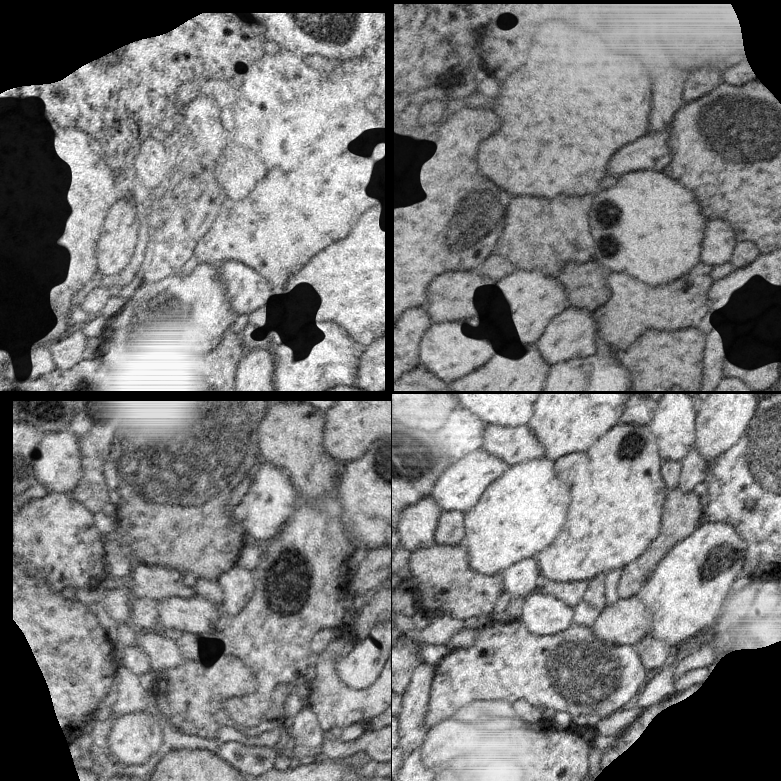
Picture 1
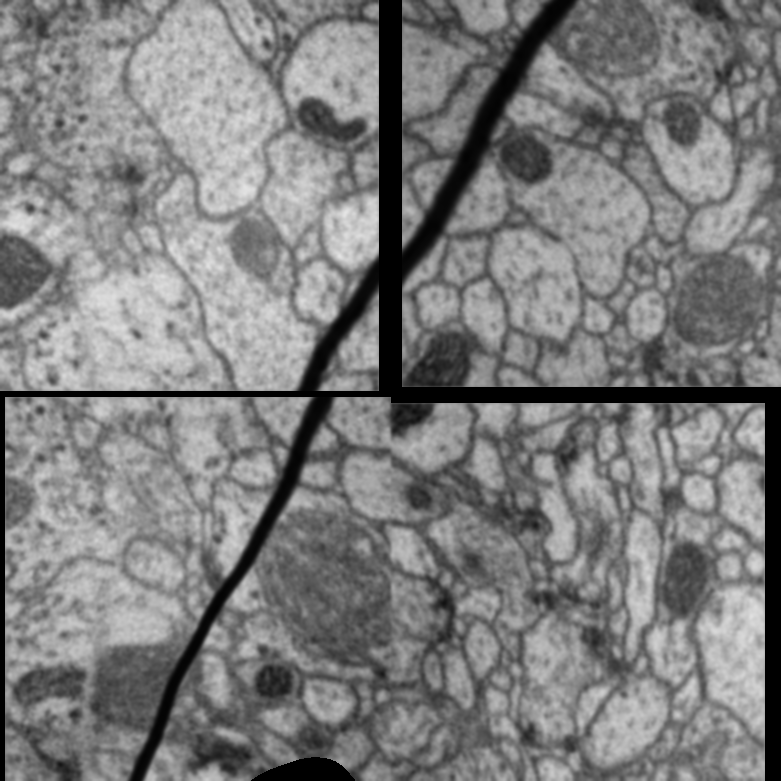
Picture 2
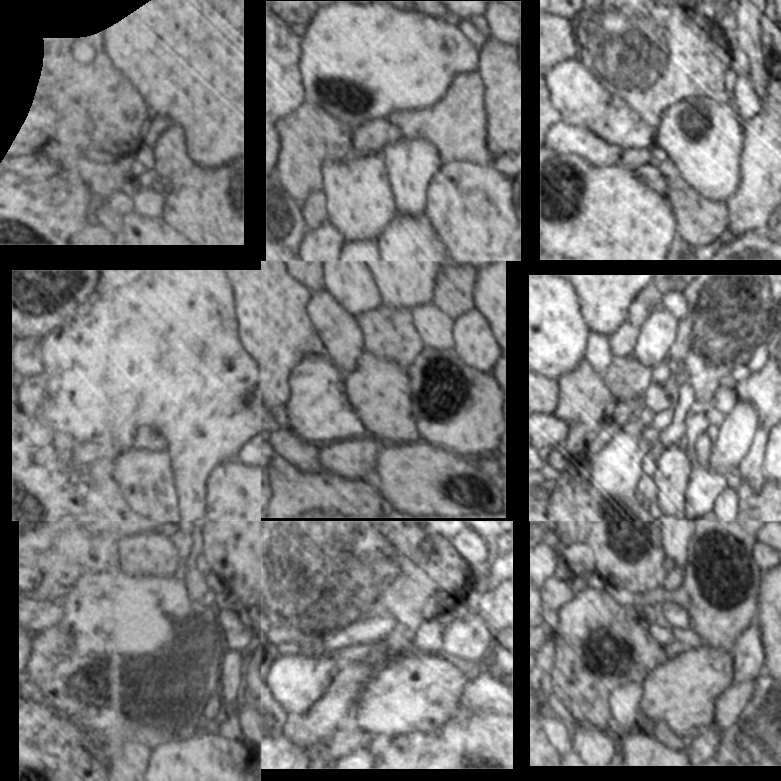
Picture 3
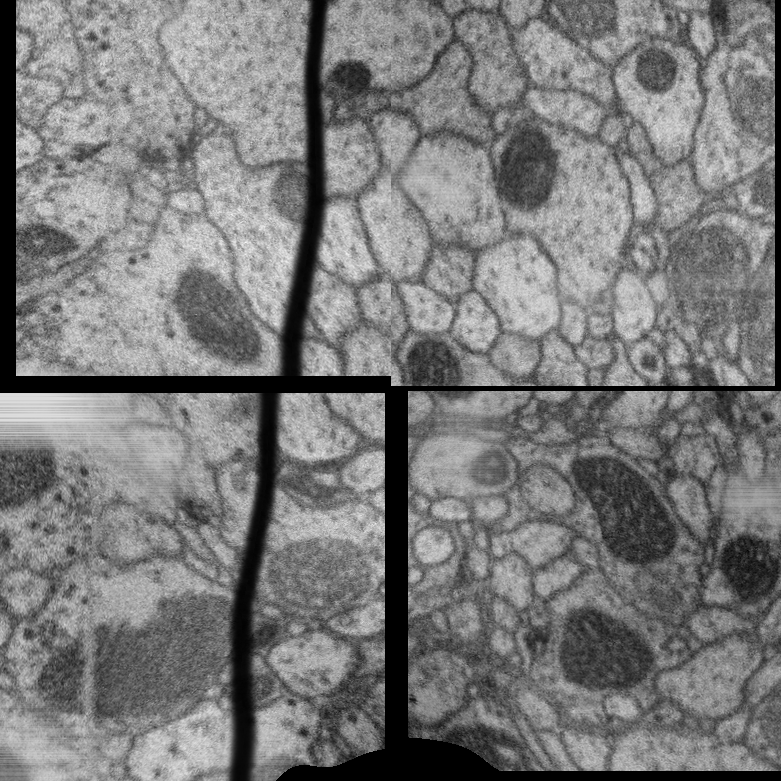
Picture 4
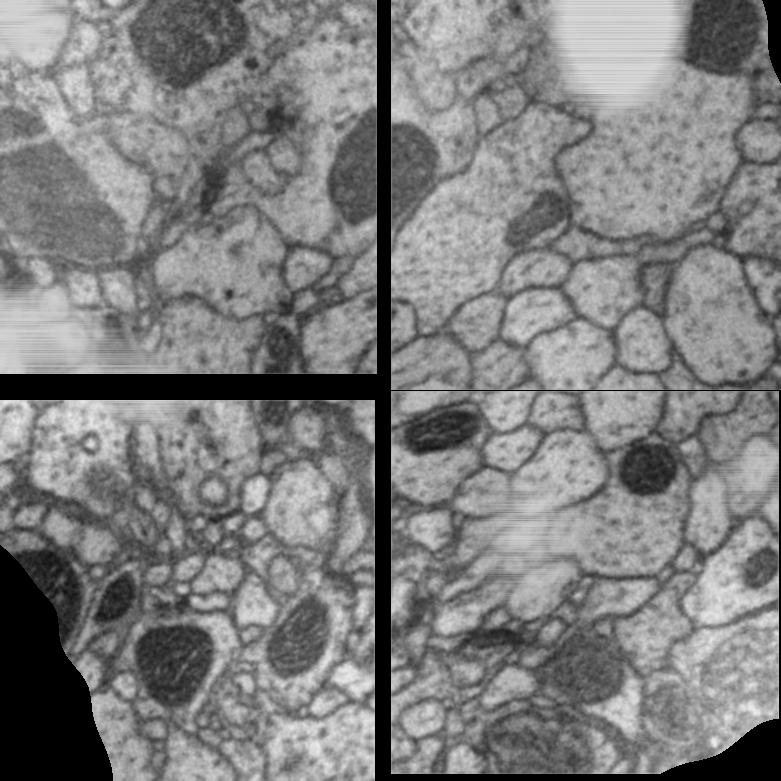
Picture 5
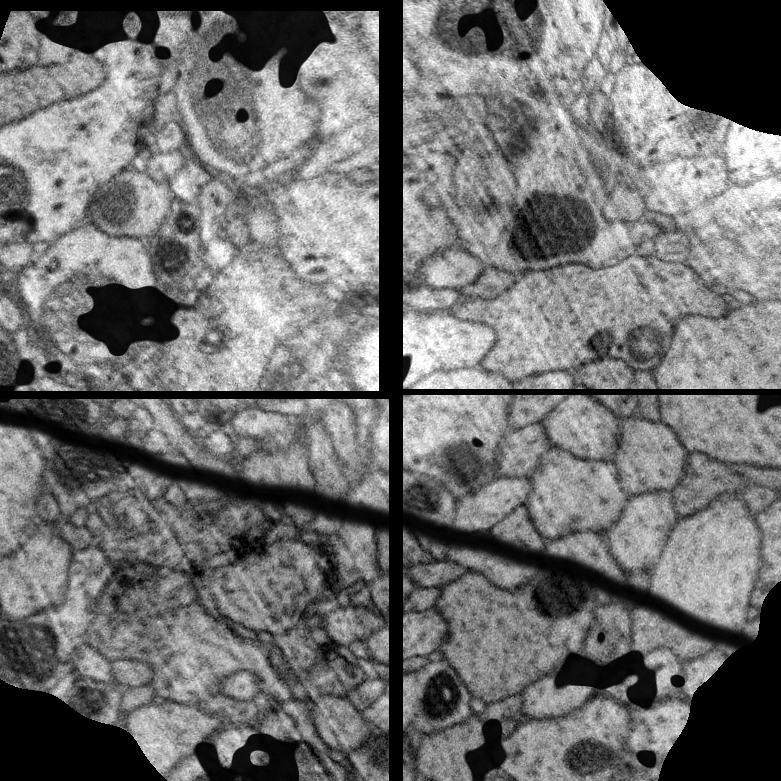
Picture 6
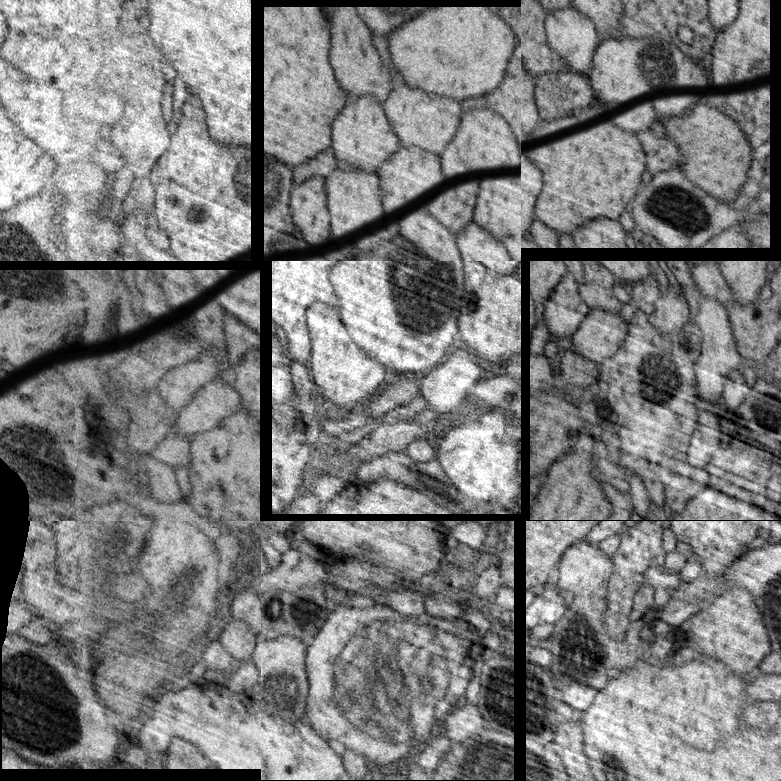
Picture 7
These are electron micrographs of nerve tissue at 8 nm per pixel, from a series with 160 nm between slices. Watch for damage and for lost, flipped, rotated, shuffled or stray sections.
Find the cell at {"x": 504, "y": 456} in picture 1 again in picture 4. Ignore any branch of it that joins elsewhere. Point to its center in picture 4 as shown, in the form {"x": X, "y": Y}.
{"x": 452, "y": 274}

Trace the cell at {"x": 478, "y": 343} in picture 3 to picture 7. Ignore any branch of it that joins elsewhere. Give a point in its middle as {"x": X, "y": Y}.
{"x": 486, "y": 257}

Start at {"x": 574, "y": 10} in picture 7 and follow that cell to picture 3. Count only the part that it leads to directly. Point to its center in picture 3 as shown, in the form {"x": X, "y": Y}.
{"x": 576, "y": 91}

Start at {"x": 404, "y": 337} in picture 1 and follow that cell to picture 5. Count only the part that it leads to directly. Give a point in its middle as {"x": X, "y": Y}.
{"x": 477, "y": 325}

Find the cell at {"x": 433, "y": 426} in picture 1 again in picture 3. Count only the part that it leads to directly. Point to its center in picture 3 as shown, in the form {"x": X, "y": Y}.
{"x": 390, "y": 334}

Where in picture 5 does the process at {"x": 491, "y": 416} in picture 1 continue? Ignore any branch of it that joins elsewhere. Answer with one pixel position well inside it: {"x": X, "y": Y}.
{"x": 567, "y": 363}

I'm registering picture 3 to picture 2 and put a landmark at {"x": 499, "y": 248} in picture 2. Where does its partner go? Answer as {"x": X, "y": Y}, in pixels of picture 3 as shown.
{"x": 490, "y": 298}

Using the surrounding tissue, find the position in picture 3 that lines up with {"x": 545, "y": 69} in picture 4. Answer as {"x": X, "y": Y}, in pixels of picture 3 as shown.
{"x": 583, "y": 101}

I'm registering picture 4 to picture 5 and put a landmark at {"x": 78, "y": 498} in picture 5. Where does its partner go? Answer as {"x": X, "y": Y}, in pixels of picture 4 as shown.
{"x": 378, "y": 686}

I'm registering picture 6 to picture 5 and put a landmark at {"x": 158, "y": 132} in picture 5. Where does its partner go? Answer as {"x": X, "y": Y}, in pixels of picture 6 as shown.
{"x": 361, "y": 74}

